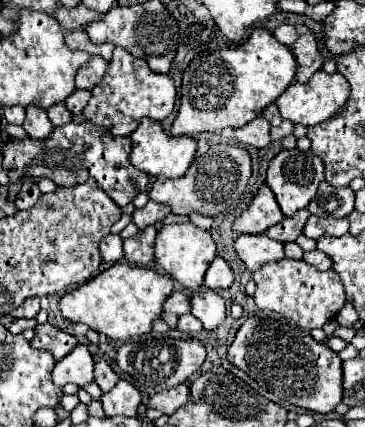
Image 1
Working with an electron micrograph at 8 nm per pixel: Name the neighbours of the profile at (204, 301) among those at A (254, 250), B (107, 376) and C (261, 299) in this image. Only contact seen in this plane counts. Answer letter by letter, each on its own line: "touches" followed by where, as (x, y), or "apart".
A: apart
B: apart
C: apart

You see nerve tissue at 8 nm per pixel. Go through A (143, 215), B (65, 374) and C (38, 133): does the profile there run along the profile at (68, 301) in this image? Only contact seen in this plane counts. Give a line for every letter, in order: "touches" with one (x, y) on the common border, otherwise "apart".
A: apart
B: apart
C: apart

